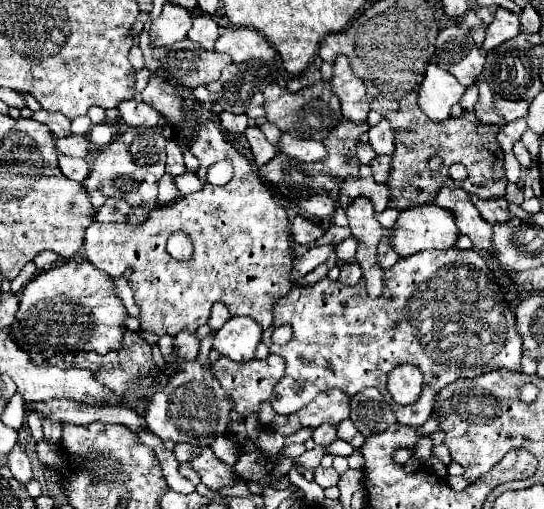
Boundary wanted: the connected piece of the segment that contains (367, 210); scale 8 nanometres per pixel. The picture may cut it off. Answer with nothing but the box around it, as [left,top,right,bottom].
[348,198,384,298]

